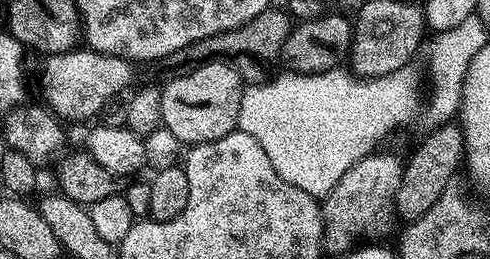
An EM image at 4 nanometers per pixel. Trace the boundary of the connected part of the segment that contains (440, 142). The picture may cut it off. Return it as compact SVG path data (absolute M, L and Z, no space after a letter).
M439 123L435 130L416 147L411 153L411 158L406 158L403 166L403 174L401 175L401 191L397 191L397 199L395 207L400 218L404 217L404 222L410 223L415 221L421 215L425 215L425 211L429 211L429 207L433 207L433 203L437 203L437 199L441 199L441 191L445 191L445 187L456 176L455 173L465 161L467 152L467 144L463 138L462 128L455 123Z

